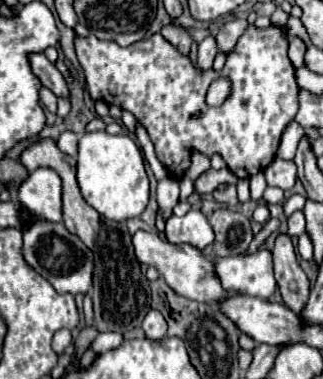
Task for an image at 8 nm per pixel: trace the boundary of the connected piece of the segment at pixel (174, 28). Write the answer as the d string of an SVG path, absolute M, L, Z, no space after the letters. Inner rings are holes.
M171 23L171 25L165 25L165 27L161 29L161 33L163 33L163 37L165 37L167 41L173 41L173 45L177 45L177 49L181 49L181 53L185 53L185 55L189 53L193 39L191 39L191 35L185 31L185 27L181 27L181 25L177 25L177 23Z

